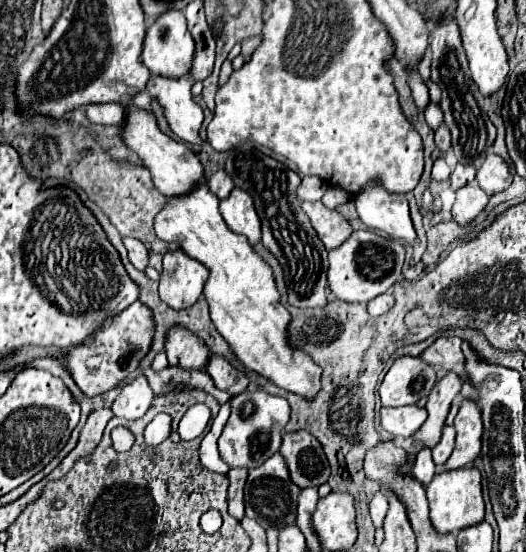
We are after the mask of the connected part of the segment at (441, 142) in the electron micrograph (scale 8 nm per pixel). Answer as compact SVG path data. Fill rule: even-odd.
M445 126L435 132L435 144L437 144L437 148L439 148L443 154L449 152L449 148L451 148L451 136L449 136L449 130L447 130Z

